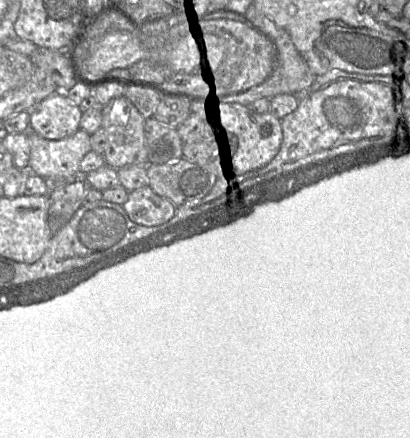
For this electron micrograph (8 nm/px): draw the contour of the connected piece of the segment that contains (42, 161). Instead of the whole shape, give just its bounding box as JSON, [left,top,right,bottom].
[28,129,92,179]

